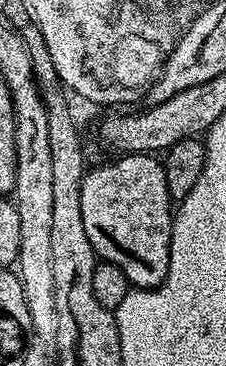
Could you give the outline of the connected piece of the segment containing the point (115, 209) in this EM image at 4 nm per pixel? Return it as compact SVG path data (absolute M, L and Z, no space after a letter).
M127 154L115 158L118 158L115 162L98 166L95 170L94 167L87 169L82 175L80 212L84 216L84 228L88 231L88 240L92 240L95 255L101 261L116 264L131 287L152 290L166 279L170 259L170 233L174 219L166 167L153 154Z

